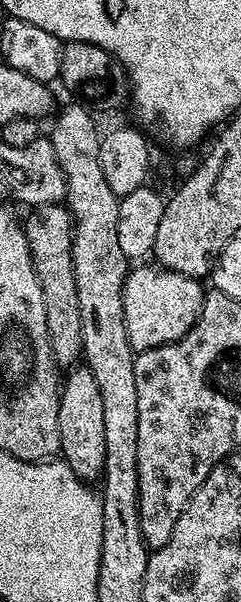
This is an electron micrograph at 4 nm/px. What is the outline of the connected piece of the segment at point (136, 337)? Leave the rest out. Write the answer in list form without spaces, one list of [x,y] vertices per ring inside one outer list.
[[[139,264],[139,266],[130,271],[127,275],[127,279],[123,281],[123,315],[125,316],[125,332],[127,333],[127,339],[131,345],[132,351],[138,352],[140,350],[152,350],[158,346],[164,346],[170,342],[176,342],[181,340],[189,331],[193,328],[193,324],[198,320],[199,313],[203,307],[203,295],[205,293],[205,286],[202,286],[204,283],[197,278],[190,278],[185,276],[181,272],[173,272],[172,270],[165,270],[160,268],[158,265],[150,264],[151,266],[143,266],[147,264]]]

